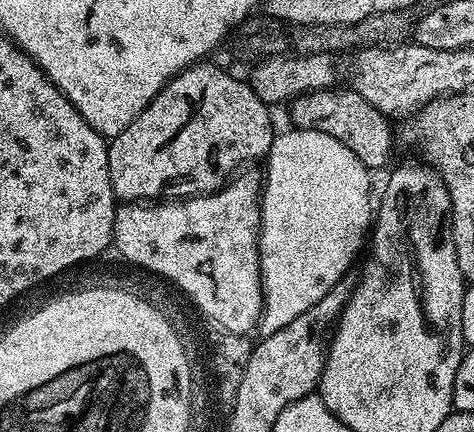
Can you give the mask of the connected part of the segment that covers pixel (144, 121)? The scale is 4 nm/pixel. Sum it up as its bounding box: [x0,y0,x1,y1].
[108,62,275,202]

